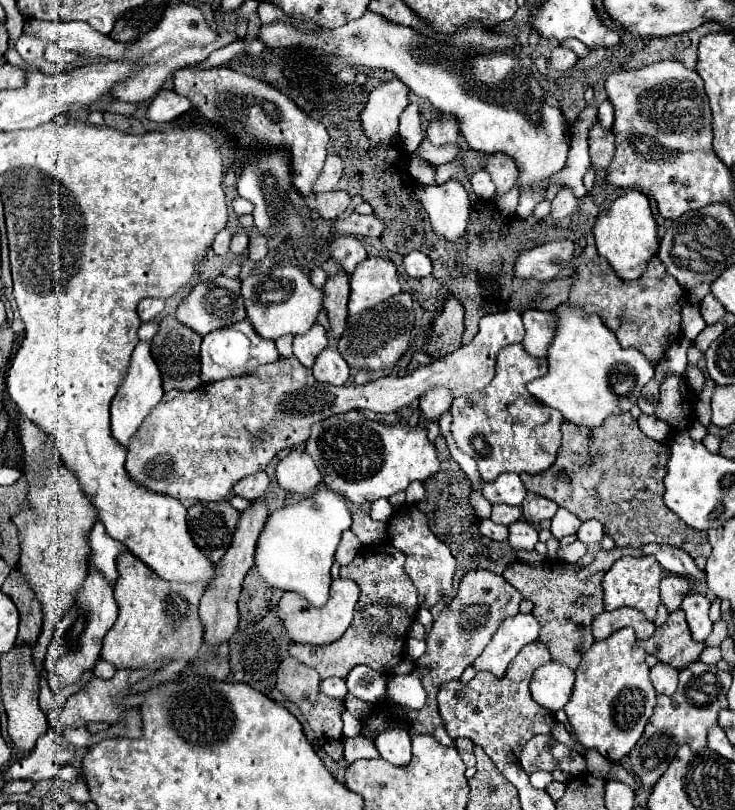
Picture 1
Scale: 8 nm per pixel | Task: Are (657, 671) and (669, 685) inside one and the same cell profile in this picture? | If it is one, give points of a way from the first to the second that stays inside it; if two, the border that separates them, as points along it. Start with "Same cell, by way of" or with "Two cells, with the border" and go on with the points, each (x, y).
Same cell, by way of (664, 678)

